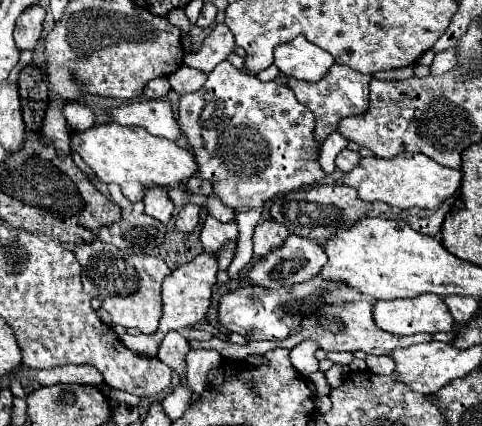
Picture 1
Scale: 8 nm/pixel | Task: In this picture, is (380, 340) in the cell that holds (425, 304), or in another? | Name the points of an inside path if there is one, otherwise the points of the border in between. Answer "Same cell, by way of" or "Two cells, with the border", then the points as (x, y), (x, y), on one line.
Two cells, with the border (373, 304), (374, 323), (376, 323), (376, 325), (380, 327), (382, 331), (387, 331), (388, 333), (401, 336), (415, 335), (423, 332), (432, 334)

